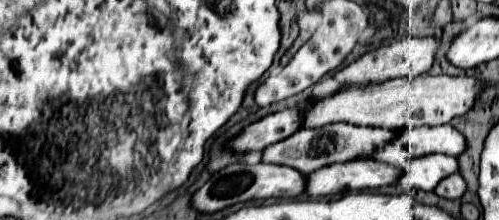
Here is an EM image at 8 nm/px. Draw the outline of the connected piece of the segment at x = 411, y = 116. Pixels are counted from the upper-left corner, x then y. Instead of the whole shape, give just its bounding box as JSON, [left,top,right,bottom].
[303,75,483,129]

